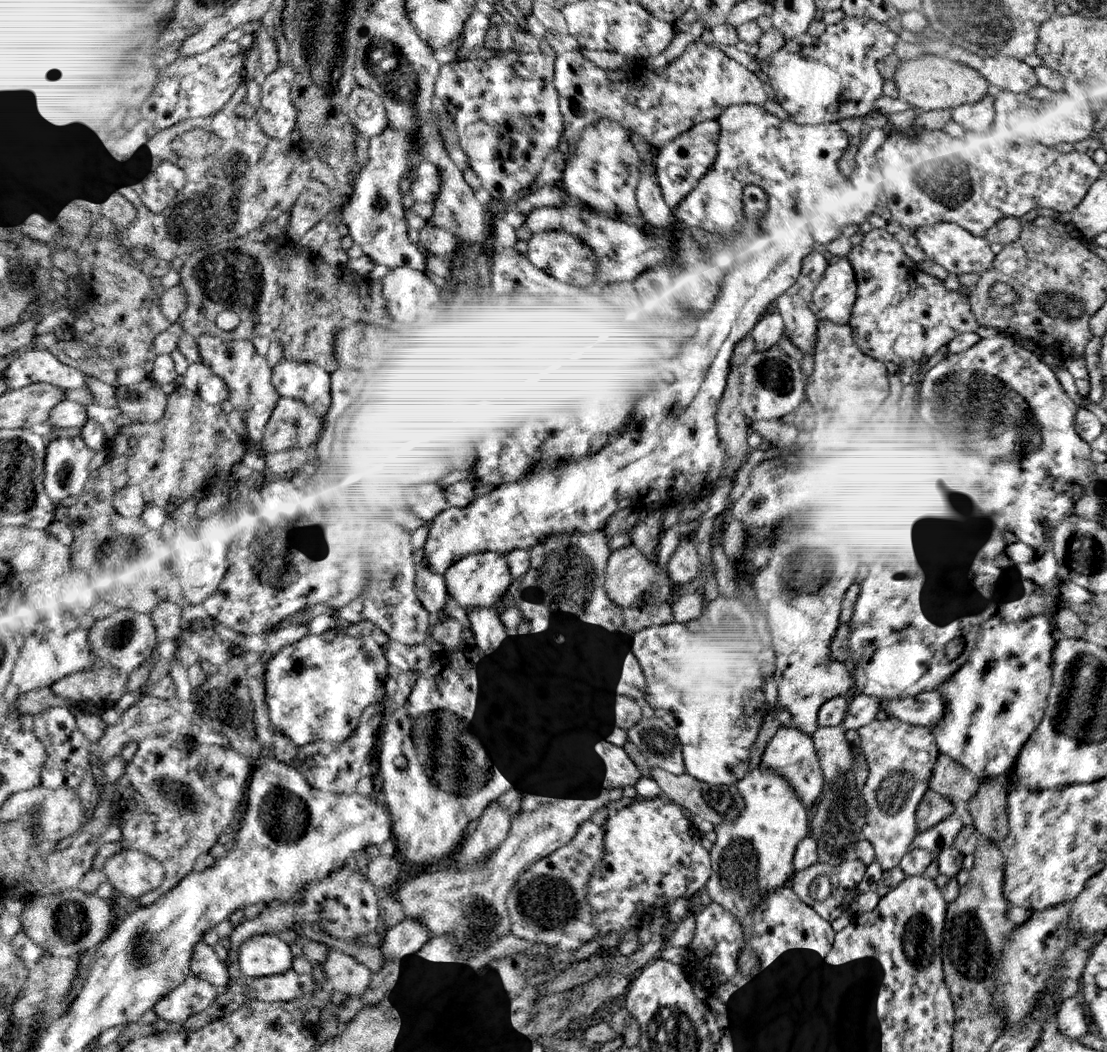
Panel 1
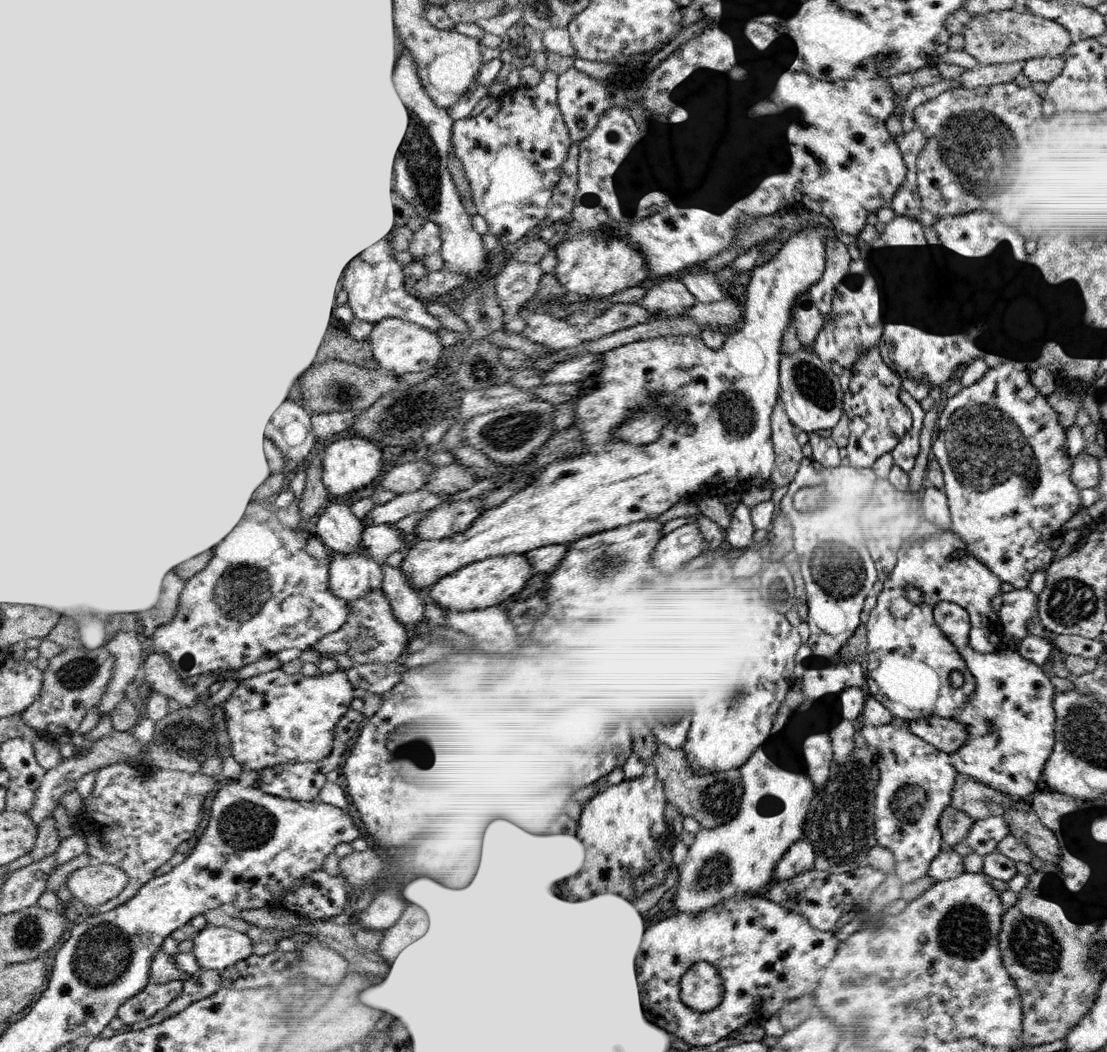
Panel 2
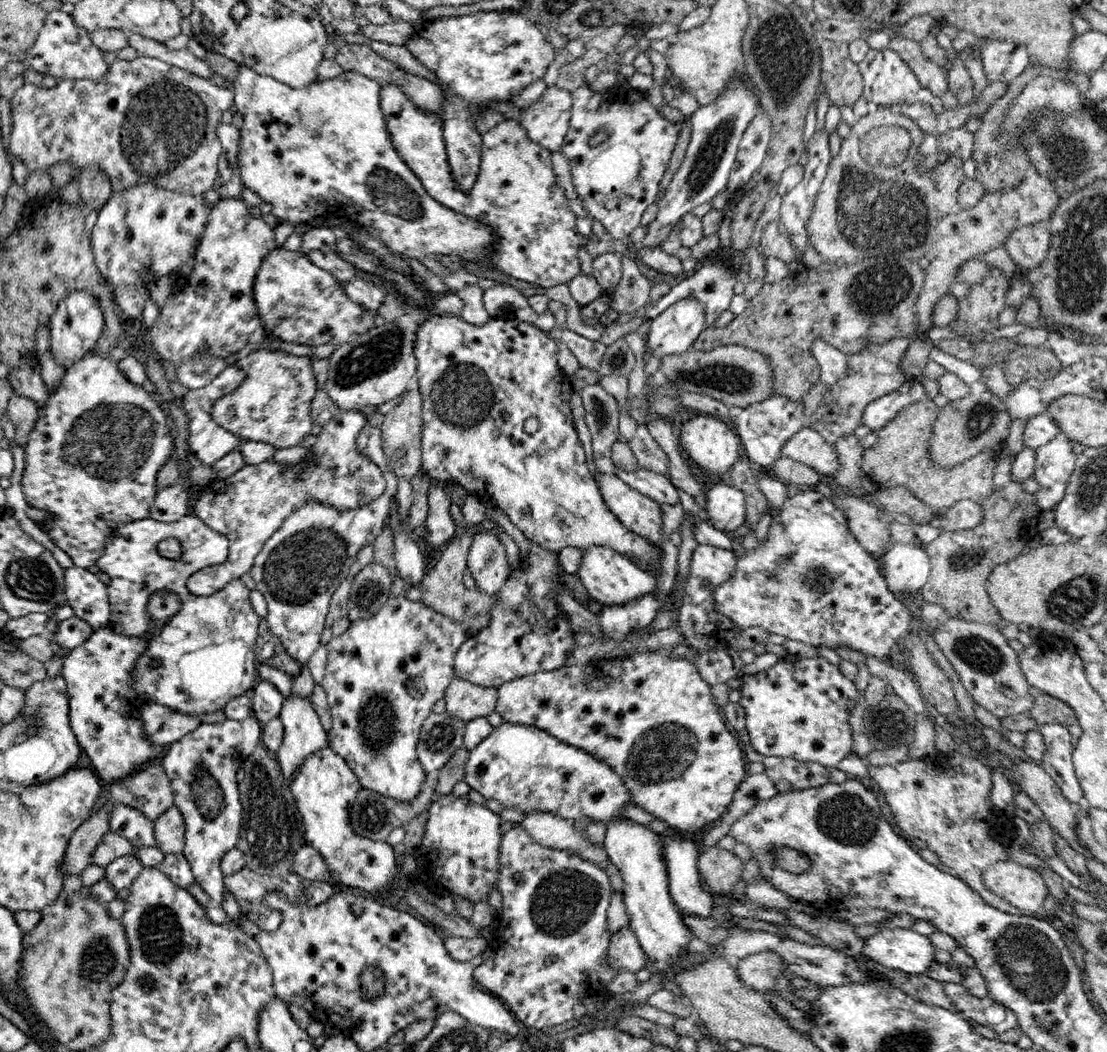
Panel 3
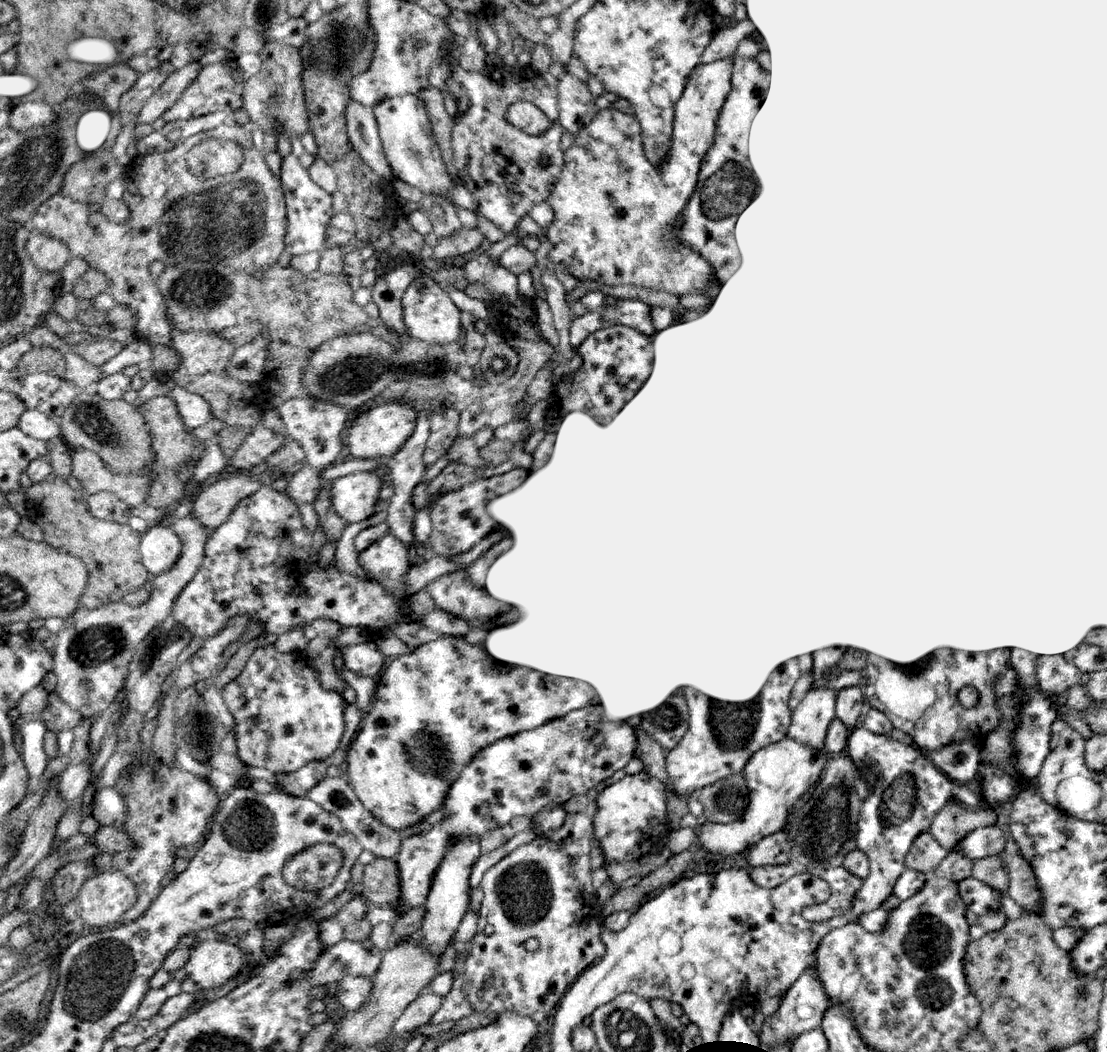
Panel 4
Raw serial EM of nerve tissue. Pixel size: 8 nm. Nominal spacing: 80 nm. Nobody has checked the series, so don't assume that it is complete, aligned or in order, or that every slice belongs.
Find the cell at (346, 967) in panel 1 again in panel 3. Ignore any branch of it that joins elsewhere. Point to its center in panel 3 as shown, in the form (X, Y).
(757, 970)

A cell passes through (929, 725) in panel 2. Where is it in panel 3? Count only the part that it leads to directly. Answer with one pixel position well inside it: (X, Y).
(162, 726)

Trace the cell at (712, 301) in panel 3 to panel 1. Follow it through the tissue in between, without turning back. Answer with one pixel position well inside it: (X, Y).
(374, 216)

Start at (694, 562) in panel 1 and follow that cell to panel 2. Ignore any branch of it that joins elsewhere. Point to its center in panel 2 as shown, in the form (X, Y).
(740, 533)

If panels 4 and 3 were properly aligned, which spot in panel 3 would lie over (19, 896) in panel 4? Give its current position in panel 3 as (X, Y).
(1100, 882)

